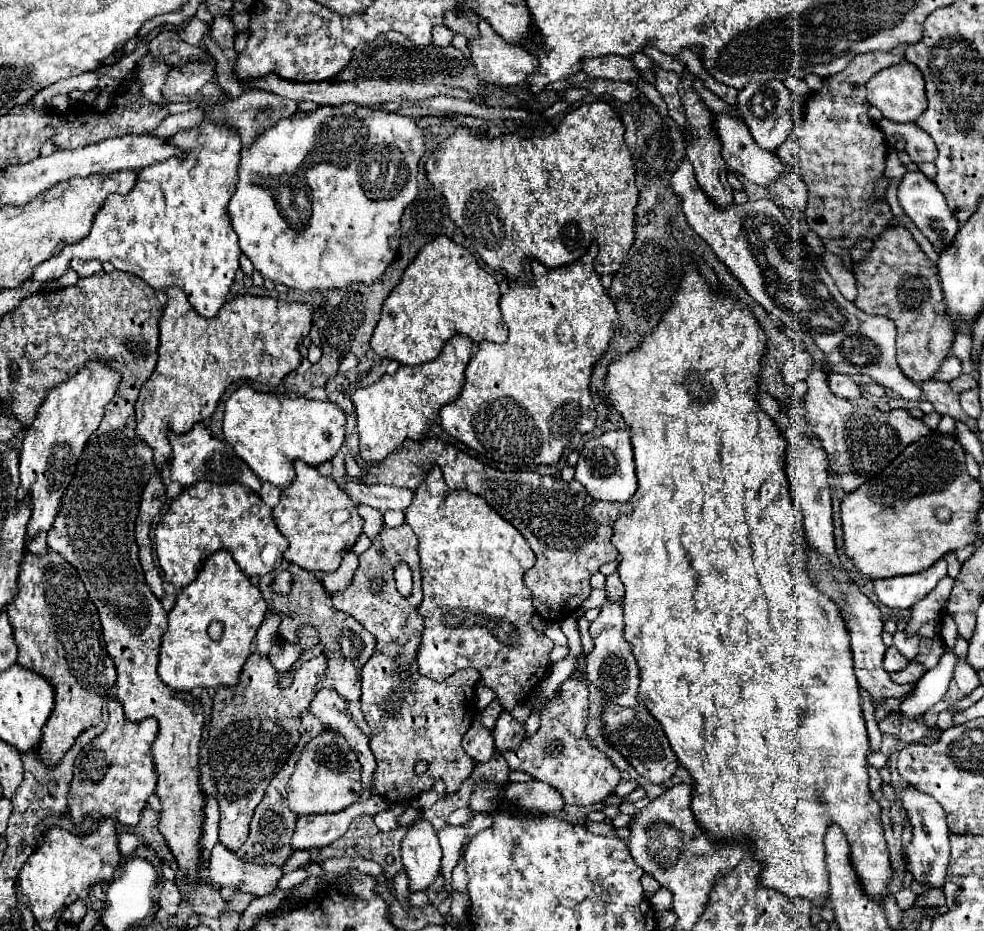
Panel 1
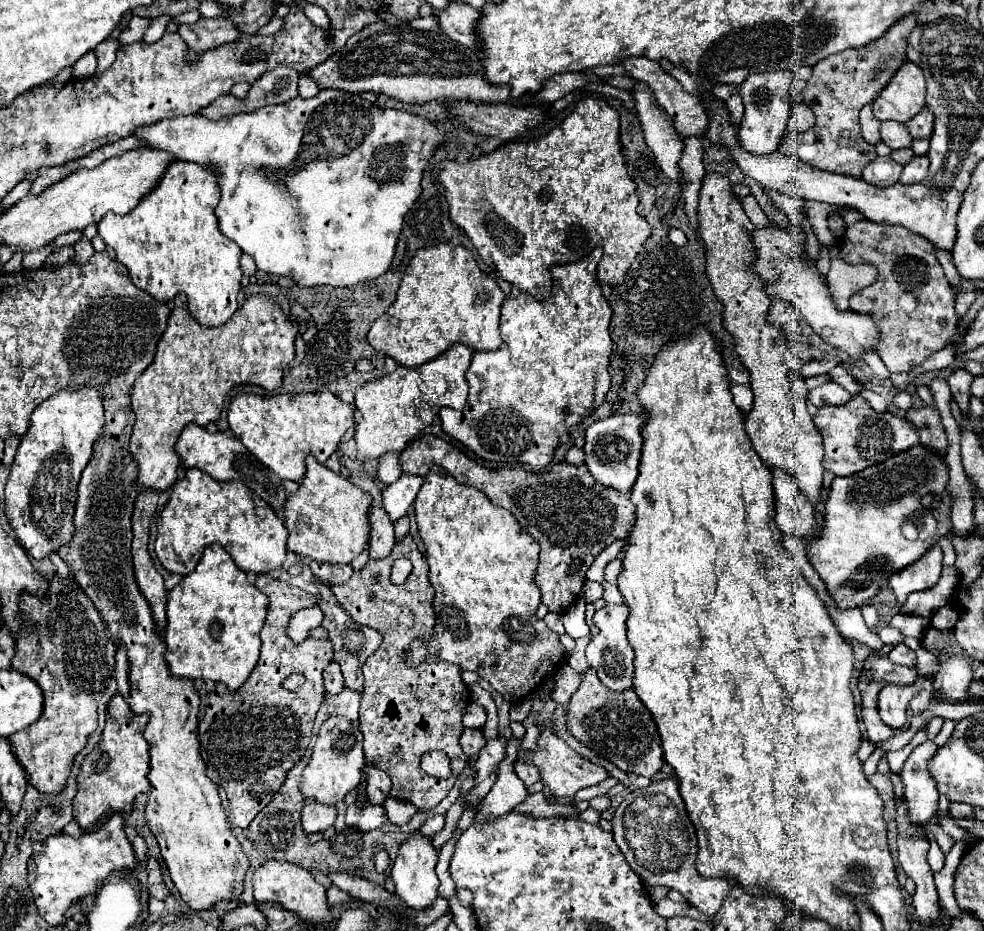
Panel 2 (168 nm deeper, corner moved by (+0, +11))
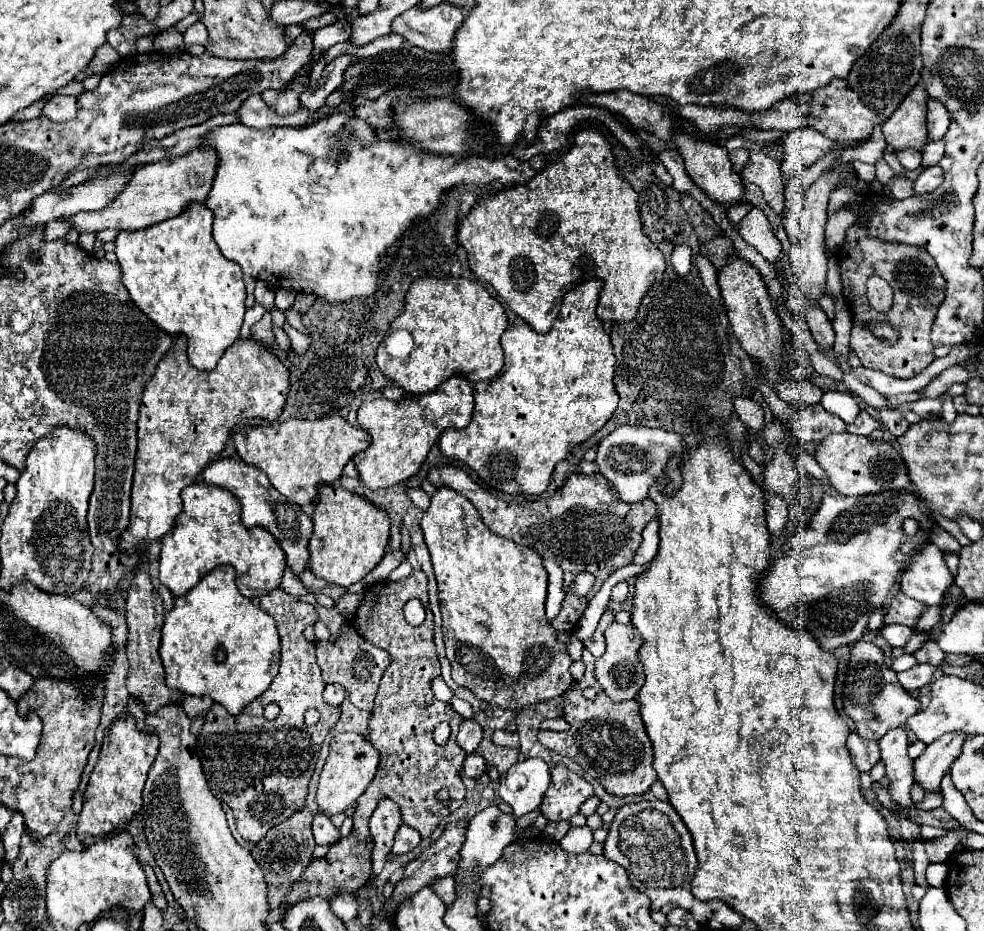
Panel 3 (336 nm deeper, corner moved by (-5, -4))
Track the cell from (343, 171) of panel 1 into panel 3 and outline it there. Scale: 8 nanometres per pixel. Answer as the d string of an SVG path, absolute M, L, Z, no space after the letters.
M334 113L332 117L326 117L318 123L306 125L306 127L250 129L246 125L234 123L234 125L212 129L206 135L206 143L216 145L218 159L220 159L218 169L216 169L214 187L206 199L206 207L214 213L214 241L218 243L222 255L226 259L238 263L242 267L244 275L262 279L274 289L292 289L296 293L306 291L306 293L314 293L316 297L322 297L326 301L348 301L348 299L354 299L356 295L368 297L375 293L382 281L382 269L386 267L386 263L382 263L382 255L412 225L412 221L416 217L430 215L438 207L442 191L446 191L454 185L460 185L460 183L472 183L472 185L482 183L484 185L484 183L498 181L502 185L516 185L516 183L526 183L526 179L530 179L532 175L538 173L536 169L530 167L528 161L520 161L514 155L506 155L500 159L494 159L494 157L436 157L436 155L416 151L408 145L390 141L390 139L382 141L382 139L378 139L376 131L368 123L364 123L362 119L356 119L356 117L348 117L346 113Z

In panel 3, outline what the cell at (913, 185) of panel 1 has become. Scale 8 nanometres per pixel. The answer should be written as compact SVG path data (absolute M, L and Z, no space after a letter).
M940 165L926 167L914 181L914 193L930 193L944 181L944 171Z

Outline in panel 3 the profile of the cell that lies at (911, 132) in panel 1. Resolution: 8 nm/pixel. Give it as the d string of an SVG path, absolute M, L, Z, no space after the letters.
M928 97L928 139L930 141L942 139L948 131L948 125L950 125L948 109L938 99Z

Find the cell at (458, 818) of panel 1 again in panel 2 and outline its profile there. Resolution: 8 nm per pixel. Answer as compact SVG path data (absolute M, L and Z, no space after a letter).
M435 814L431 816L423 826L421 826L421 832L427 834L427 836L433 836L437 832L441 832L445 826L445 814Z

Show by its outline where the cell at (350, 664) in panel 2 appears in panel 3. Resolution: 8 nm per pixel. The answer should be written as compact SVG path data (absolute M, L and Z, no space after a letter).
M344 623L342 637L338 641L316 641L316 659L322 669L324 683L344 685L352 705L356 705L362 711L372 711L378 683L382 679L384 669L390 663L390 655L384 649L378 649L376 645L368 643L366 639L362 639L356 633L356 629L352 625Z

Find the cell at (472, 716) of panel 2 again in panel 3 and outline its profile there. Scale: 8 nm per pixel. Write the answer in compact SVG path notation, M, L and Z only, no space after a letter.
M466 719L466 721L462 721L462 725L460 725L460 731L458 731L458 745L466 751L466 753L474 753L476 751L476 747L478 747L478 743L482 741L482 727L476 723L476 721L472 721L472 719Z

